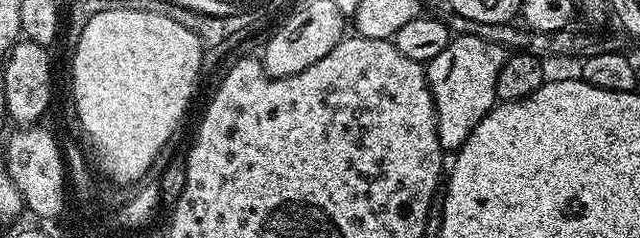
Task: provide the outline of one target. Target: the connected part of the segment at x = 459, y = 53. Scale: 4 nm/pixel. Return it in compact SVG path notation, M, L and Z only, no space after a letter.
M455 35L425 65L426 81L434 99L436 130L438 141L443 150L457 150L476 130L476 126L494 109L496 97L496 74L504 66L508 52L490 40L481 40L478 36Z

